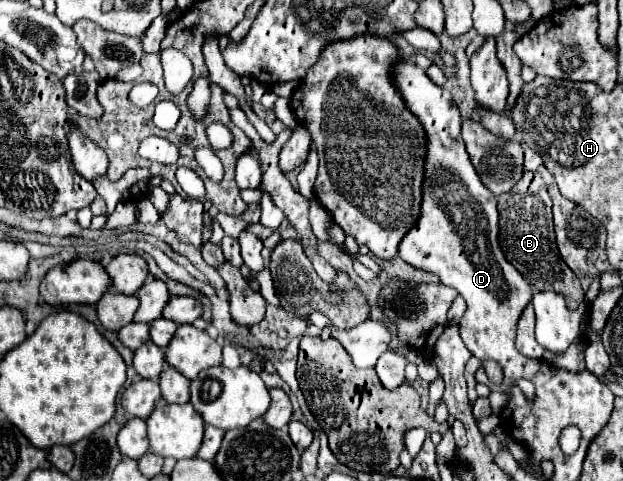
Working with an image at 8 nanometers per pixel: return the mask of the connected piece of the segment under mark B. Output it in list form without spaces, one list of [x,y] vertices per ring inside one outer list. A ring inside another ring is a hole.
[[[522,170],[522,178],[512,186],[510,192],[498,196],[498,240],[506,260],[538,290],[552,290],[566,298],[568,310],[576,310],[584,302],[584,290],[578,276],[564,264],[554,240],[552,226],[552,202],[546,190],[546,184],[538,172]]]

